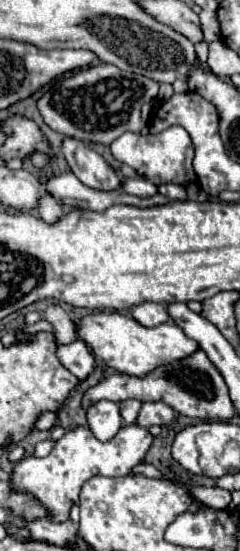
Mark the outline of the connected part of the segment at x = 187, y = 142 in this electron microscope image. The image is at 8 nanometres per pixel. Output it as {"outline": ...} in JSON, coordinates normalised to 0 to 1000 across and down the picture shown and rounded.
{"outline":[[[704,230],[654,245],[579,245],[579,241],[513,241],[496,252],[463,260],[463,278],[504,296],[546,299],[571,307],[579,318],[613,321],[621,328],[654,332],[746,332],[771,336],[788,328],[813,328],[804,318],[804,260],[788,241],[763,230]]]}

